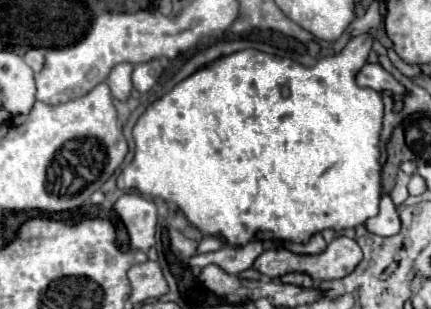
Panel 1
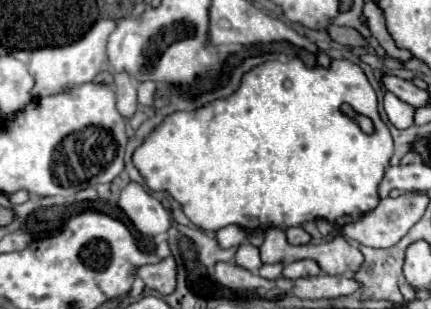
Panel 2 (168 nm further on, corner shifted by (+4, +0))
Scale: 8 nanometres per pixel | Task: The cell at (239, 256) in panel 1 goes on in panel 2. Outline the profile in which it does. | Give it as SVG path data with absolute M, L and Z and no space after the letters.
M242 243L234 255L234 263L252 271L252 273L258 273L262 261L260 261L260 253L258 253L258 247L254 247L252 243Z

